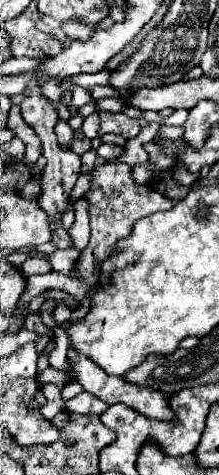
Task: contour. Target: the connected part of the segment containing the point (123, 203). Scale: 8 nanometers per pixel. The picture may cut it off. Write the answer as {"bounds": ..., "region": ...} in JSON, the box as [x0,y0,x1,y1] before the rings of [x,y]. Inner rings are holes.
{"bounds":[18,162,172,308],"region":[[[106,162],[102,166],[96,166],[92,174],[94,174],[92,186],[84,194],[88,198],[88,202],[90,202],[92,236],[90,236],[90,242],[84,248],[82,256],[74,264],[78,276],[76,278],[70,278],[70,276],[56,274],[56,272],[32,275],[28,278],[28,286],[26,286],[24,294],[20,296],[18,306],[24,306],[26,308],[30,304],[30,300],[36,298],[46,288],[64,290],[70,296],[74,296],[78,302],[82,302],[82,298],[86,296],[86,292],[90,290],[90,286],[94,286],[96,280],[98,280],[98,276],[100,276],[100,262],[104,262],[106,256],[110,256],[114,252],[114,248],[116,248],[116,244],[118,244],[120,238],[130,236],[134,222],[140,220],[140,218],[144,218],[144,216],[150,216],[154,212],[168,210],[172,206],[172,202],[166,196],[162,196],[160,192],[156,192],[150,184],[136,184],[134,178],[132,178],[132,168],[128,164],[122,164],[122,162],[116,162],[116,164],[114,162]]]}

